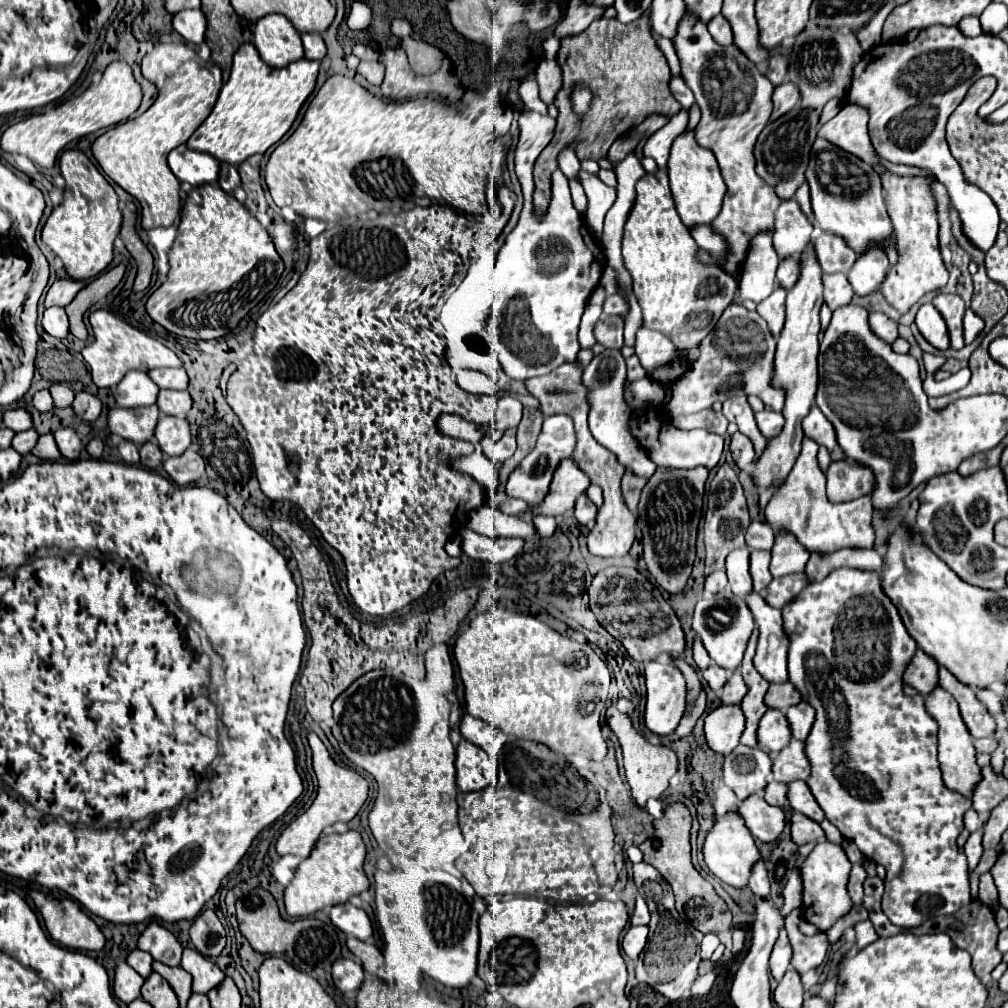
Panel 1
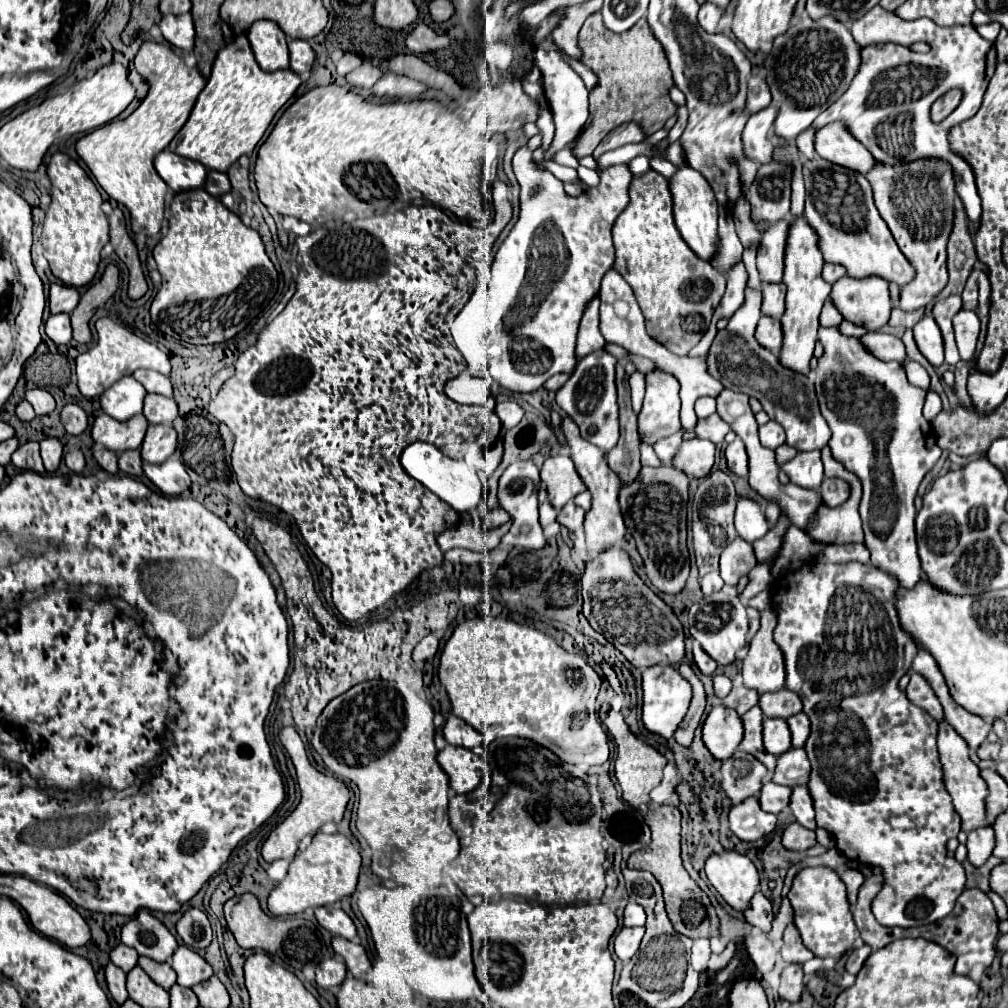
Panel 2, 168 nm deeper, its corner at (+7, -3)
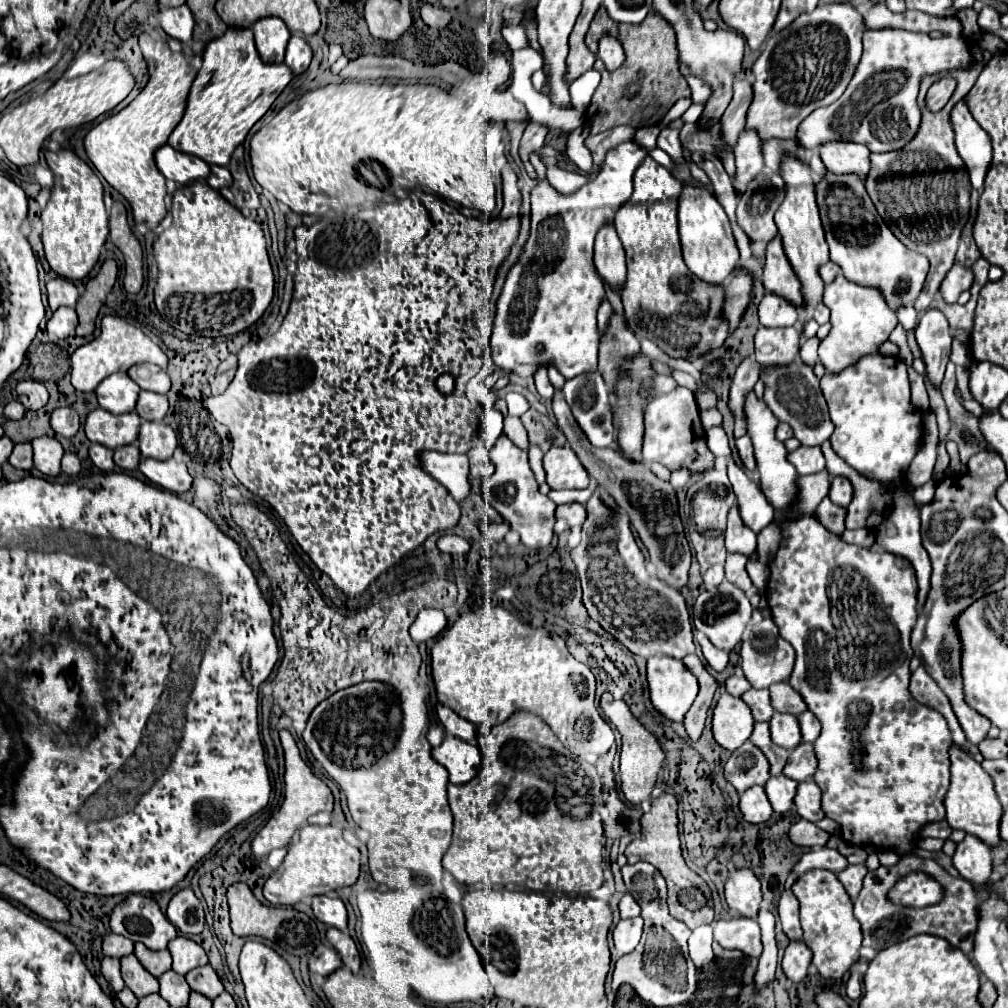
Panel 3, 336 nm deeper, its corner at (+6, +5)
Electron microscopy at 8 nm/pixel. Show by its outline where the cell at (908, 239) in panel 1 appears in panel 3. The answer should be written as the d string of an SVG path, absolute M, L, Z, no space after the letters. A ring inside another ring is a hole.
M973 62L967 68L957 68L957 70L923 76L921 86L919 86L919 98L917 98L923 118L921 118L921 126L919 126L915 138L901 150L893 150L887 154L871 154L871 170L865 180L869 198L873 200L877 212L885 220L885 224L889 224L891 232L895 232L895 236L899 236L899 240L903 240L903 244L907 248L911 248L919 254L927 254L927 258L931 262L931 270L927 274L923 292L919 294L919 300L915 302L917 312L923 312L929 308L929 304L935 298L935 292L941 286L941 280L947 276L947 272L955 264L959 236L969 220L971 182L969 182L965 164L955 150L955 132L953 132L953 124L951 124L951 110L973 88L981 70L983 70L983 66ZM945 76L951 76L957 80L957 90L943 110L929 112L925 106L925 92L933 82L937 82Z

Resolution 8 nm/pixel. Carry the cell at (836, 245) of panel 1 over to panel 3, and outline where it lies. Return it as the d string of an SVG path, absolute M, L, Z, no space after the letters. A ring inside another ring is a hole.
M827 262L827 264L823 264L823 266L819 268L819 276L821 276L821 280L823 280L825 284L831 284L837 274L839 274L839 266L833 264L833 262Z

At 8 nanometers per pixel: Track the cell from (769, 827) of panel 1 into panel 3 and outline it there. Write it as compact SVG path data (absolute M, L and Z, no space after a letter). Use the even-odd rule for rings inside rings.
M751 786L749 790L745 790L745 792L741 794L739 808L741 808L743 818L745 818L747 822L751 822L751 824L765 822L765 820L769 820L771 814L773 814L773 808L771 808L771 804L769 804L769 798L767 798L763 786Z

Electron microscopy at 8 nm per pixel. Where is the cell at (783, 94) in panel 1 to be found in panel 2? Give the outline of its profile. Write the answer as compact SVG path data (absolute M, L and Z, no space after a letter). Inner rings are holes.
M776 106L762 108L760 112L752 114L744 132L742 132L742 142L744 142L744 152L748 158L754 158L758 162L766 162L772 158L774 142L772 142L772 126L778 116Z

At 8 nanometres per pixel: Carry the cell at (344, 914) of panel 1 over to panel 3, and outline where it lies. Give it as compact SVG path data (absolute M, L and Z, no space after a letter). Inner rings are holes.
M315 896L311 908L313 908L315 918L321 920L323 924L339 928L339 930L347 930L347 910L339 898Z

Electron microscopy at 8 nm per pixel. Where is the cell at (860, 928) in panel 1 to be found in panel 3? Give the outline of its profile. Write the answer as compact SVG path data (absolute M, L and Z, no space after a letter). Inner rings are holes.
M853 972L849 982L847 982L847 996L851 1000L859 1000L859 996L861 996L861 984L859 984L859 974L857 972Z

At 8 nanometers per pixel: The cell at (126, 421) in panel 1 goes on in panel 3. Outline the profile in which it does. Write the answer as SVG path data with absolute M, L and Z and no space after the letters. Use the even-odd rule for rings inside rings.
M103 408L93 410L85 420L85 434L91 442L97 442L109 450L133 444L139 432L137 412L115 416Z

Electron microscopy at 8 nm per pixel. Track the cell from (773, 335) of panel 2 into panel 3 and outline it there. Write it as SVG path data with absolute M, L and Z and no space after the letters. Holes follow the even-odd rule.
M759 328L755 334L755 360L765 366L787 366L799 354L801 332L795 328Z

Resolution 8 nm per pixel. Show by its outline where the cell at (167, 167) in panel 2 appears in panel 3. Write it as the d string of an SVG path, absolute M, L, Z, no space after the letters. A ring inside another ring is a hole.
M169 144L161 146L155 152L155 162L157 162L157 168L161 170L161 174L167 180L173 180L177 184L189 184L195 180L205 180L209 176L207 162L203 162L197 156L179 152L179 150L171 148Z

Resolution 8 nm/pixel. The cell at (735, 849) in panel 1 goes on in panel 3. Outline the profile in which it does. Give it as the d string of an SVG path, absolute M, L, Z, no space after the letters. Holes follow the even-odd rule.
M747 868L735 870L725 884L725 900L739 916L757 918L761 904L761 884L757 876Z

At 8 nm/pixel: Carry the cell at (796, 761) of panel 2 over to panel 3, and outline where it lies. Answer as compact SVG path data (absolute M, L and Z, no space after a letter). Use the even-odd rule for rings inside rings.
M803 742L795 750L791 750L783 774L787 774L789 778L793 778L797 782L805 782L805 780L813 778L815 770L817 770L817 758L815 758L813 744Z

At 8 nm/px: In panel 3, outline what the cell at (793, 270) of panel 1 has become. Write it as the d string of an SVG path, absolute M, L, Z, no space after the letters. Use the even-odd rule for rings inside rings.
M765 294L759 304L759 322L765 328L787 328L799 322L799 310L779 296Z

